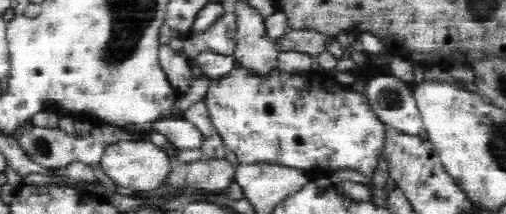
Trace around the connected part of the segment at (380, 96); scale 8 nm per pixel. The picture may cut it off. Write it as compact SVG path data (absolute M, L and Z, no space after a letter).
M374 74L365 82L370 109L384 124L401 133L418 135L423 122L410 86L394 75Z

